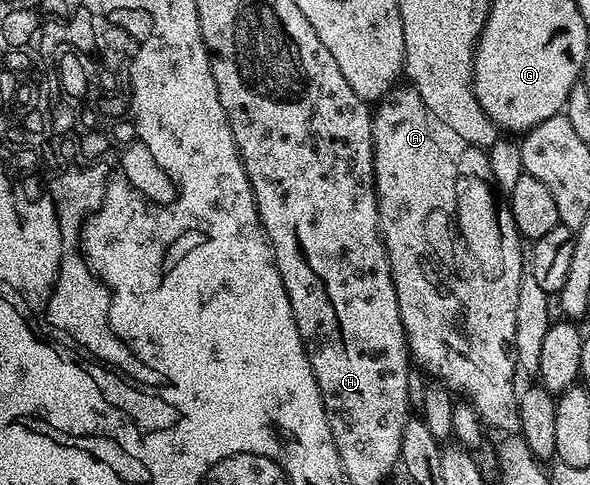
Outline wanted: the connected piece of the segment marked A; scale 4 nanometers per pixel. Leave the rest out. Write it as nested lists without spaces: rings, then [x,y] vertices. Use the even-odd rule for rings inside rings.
[[[409,85],[395,86],[384,98],[378,100],[372,111],[372,141],[374,142],[374,192],[378,198],[378,234],[382,237],[382,246],[386,248],[386,260],[390,266],[390,280],[396,293],[396,301],[400,309],[400,321],[406,334],[406,345],[415,368],[427,371],[431,380],[449,389],[455,396],[476,409],[479,419],[487,428],[495,427],[501,433],[518,431],[518,397],[513,395],[513,373],[515,364],[514,338],[516,337],[516,305],[518,290],[524,276],[523,240],[512,221],[509,206],[502,205],[498,211],[498,199],[494,196],[490,174],[490,156],[481,147],[473,147],[464,137],[459,137],[449,125],[444,125],[436,113],[432,113],[420,101],[420,93],[416,93]]]

